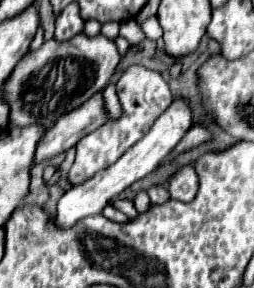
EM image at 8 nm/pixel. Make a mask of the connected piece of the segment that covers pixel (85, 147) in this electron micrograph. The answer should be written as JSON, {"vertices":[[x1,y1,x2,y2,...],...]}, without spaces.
{"vertices":[[129,66,117,82,117,94,119,94,119,100,123,106,123,116,117,122,107,122,105,126,83,136,77,142,77,146,75,146,77,158,67,174,67,180,71,184,81,184,87,178,91,178,95,172,115,164,137,140,141,140,149,132,155,118,159,118,165,112,165,108,173,102,169,84,161,78,159,72,149,70,145,66]]}

